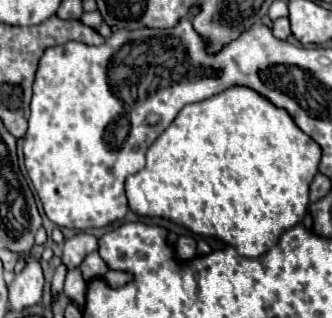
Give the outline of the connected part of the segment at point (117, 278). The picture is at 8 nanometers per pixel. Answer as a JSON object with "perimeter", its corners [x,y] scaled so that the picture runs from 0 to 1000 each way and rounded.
{"perimeter":[[[328,849],[316,868],[310,868],[340,906],[358,906],[364,893],[383,893],[401,868],[395,862],[383,862],[383,855],[352,855],[352,849]]]}

